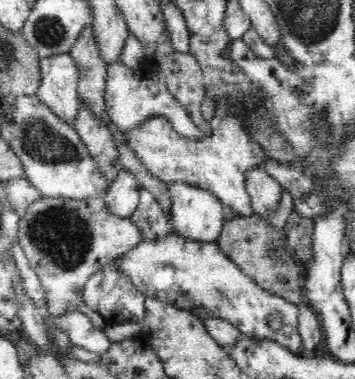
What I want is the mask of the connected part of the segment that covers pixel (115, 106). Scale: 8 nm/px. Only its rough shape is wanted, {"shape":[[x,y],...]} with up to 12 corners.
{"shape":[[123,62],[108,68],[105,110],[127,135],[164,116],[177,133],[205,134],[175,97],[145,90]]}

